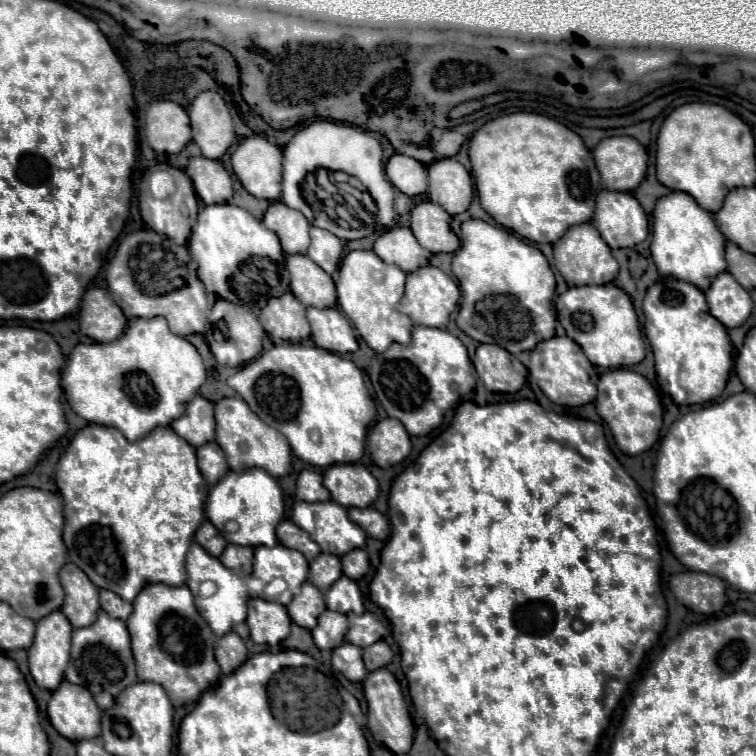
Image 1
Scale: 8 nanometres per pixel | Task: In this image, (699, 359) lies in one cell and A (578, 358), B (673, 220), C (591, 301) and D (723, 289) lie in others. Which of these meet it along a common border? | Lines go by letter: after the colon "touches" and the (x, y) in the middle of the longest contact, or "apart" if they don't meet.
A: apart
B: touches (685, 282)
C: touches (641, 324)
D: touches (712, 314)

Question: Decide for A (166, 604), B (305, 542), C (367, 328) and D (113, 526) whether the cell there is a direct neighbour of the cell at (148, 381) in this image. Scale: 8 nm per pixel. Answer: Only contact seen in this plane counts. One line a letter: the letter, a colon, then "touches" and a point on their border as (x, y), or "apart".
A: apart
B: apart
C: apart
D: touches (123, 434)

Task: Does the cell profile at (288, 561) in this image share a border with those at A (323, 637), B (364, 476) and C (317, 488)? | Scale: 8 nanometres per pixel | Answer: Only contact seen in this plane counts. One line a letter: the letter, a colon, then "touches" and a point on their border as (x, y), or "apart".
A: apart
B: apart
C: apart

